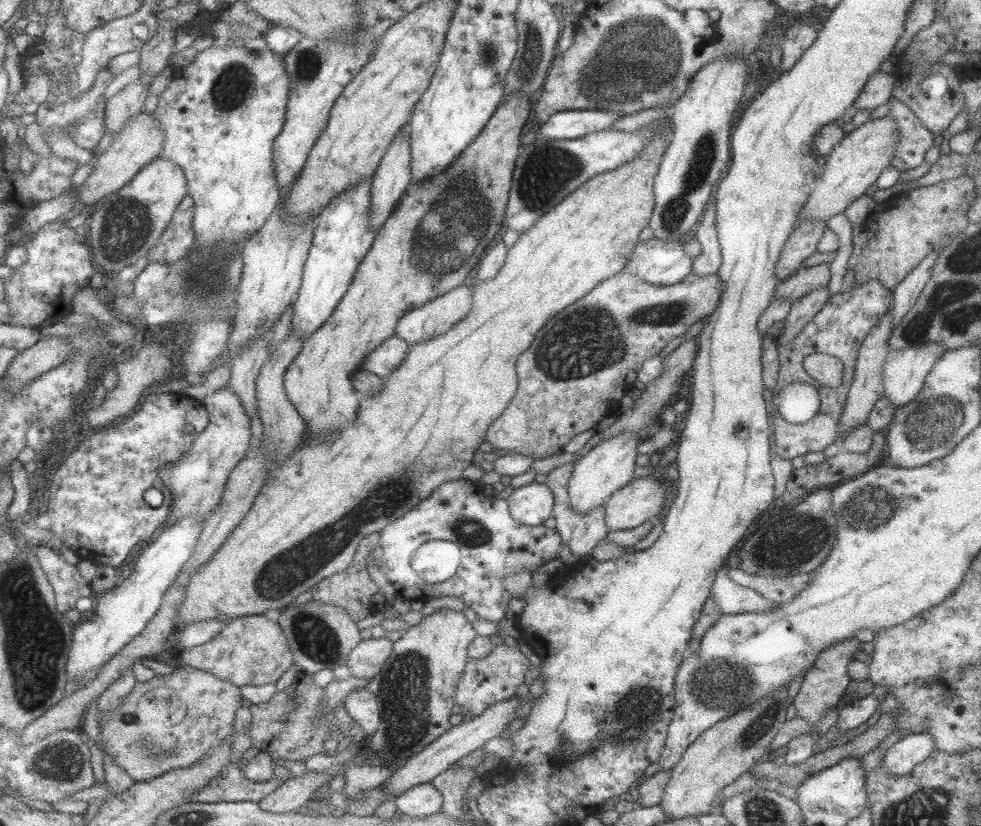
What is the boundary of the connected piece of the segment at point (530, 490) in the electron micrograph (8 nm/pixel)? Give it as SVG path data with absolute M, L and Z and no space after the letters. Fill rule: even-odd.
M533 482L514 490L508 499L516 520L528 526L544 525L555 517L556 496L550 486Z

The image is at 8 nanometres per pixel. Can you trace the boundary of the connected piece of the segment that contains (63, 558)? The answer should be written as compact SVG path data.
M38 543L36 553L56 589L60 612L70 612L77 608L80 598L96 597L93 584L88 582L78 570L76 559L69 554L58 554L50 544Z

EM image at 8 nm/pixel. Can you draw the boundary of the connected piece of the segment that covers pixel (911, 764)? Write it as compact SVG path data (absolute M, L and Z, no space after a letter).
M908 734L886 751L881 766L888 770L888 774L902 776L908 774L917 764L924 762L934 749L932 734Z

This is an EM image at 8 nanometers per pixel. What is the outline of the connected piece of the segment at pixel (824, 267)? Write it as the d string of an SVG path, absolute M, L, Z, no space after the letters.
M818 264L813 267L798 268L794 275L778 283L773 300L798 300L808 292L816 290L830 282L831 268L828 264Z

